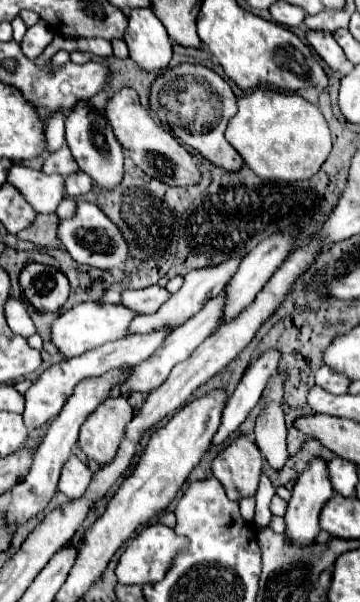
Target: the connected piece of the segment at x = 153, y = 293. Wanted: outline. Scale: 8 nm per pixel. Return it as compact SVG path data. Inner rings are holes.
M151 285L151 287L139 289L139 291L123 291L121 303L125 307L135 309L137 313L153 313L153 311L159 311L161 303L165 303L165 299L169 299L169 295L173 295L173 293L169 293L165 287Z

